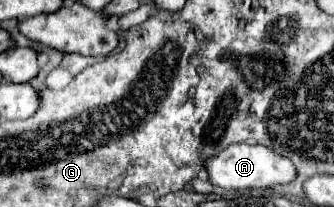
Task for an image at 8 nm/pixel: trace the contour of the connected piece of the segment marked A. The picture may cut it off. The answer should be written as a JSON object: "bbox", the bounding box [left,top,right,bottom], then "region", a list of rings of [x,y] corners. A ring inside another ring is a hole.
{"bbox":[206,144,296,190],"region":[[[232,144],[206,162],[210,182],[226,190],[246,188],[274,188],[278,184],[290,184],[296,178],[296,166],[290,158],[282,158],[274,150],[260,144]]]}

